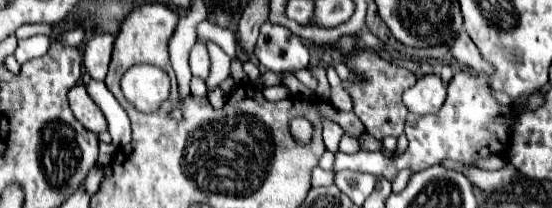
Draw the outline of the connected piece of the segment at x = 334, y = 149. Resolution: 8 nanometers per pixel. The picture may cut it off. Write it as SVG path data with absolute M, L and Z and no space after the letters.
M323 121L323 141L331 153L339 153L339 139L341 137L343 137L343 131L337 123Z

